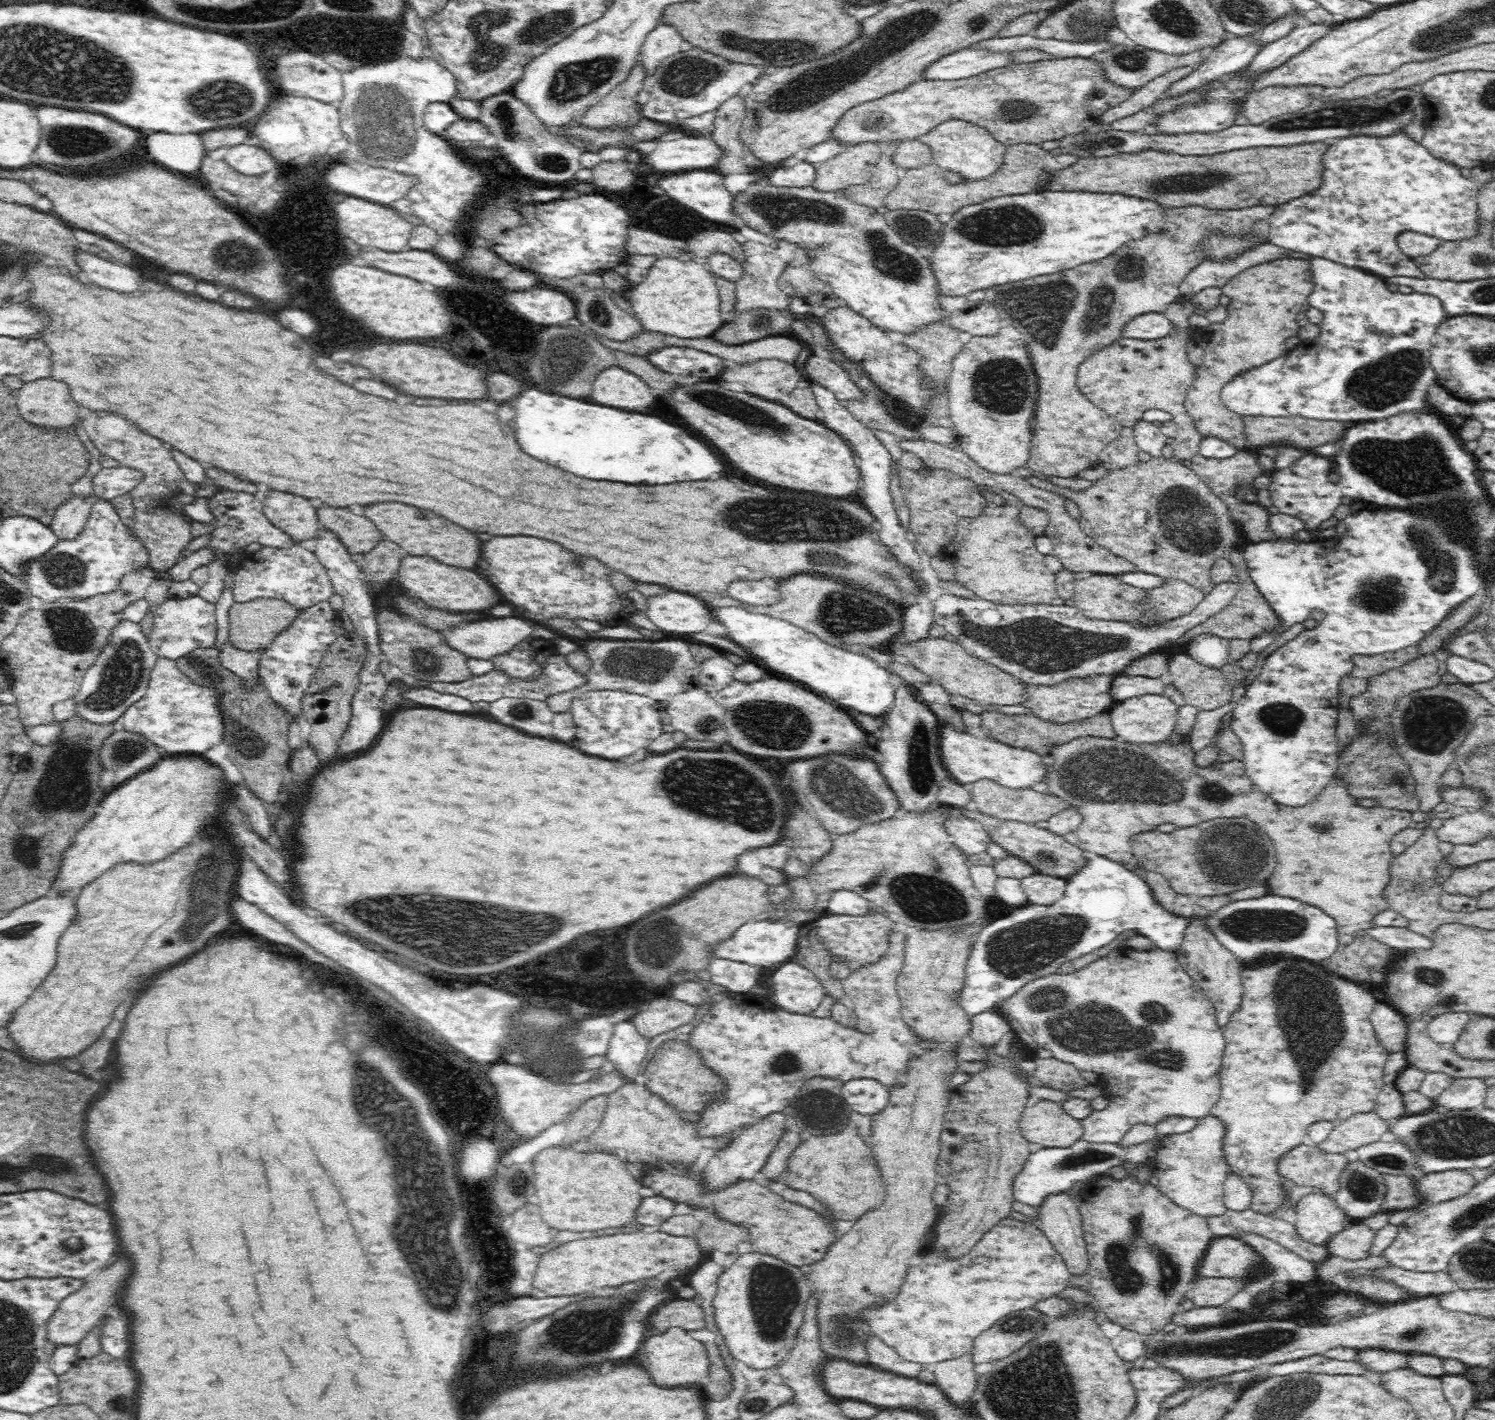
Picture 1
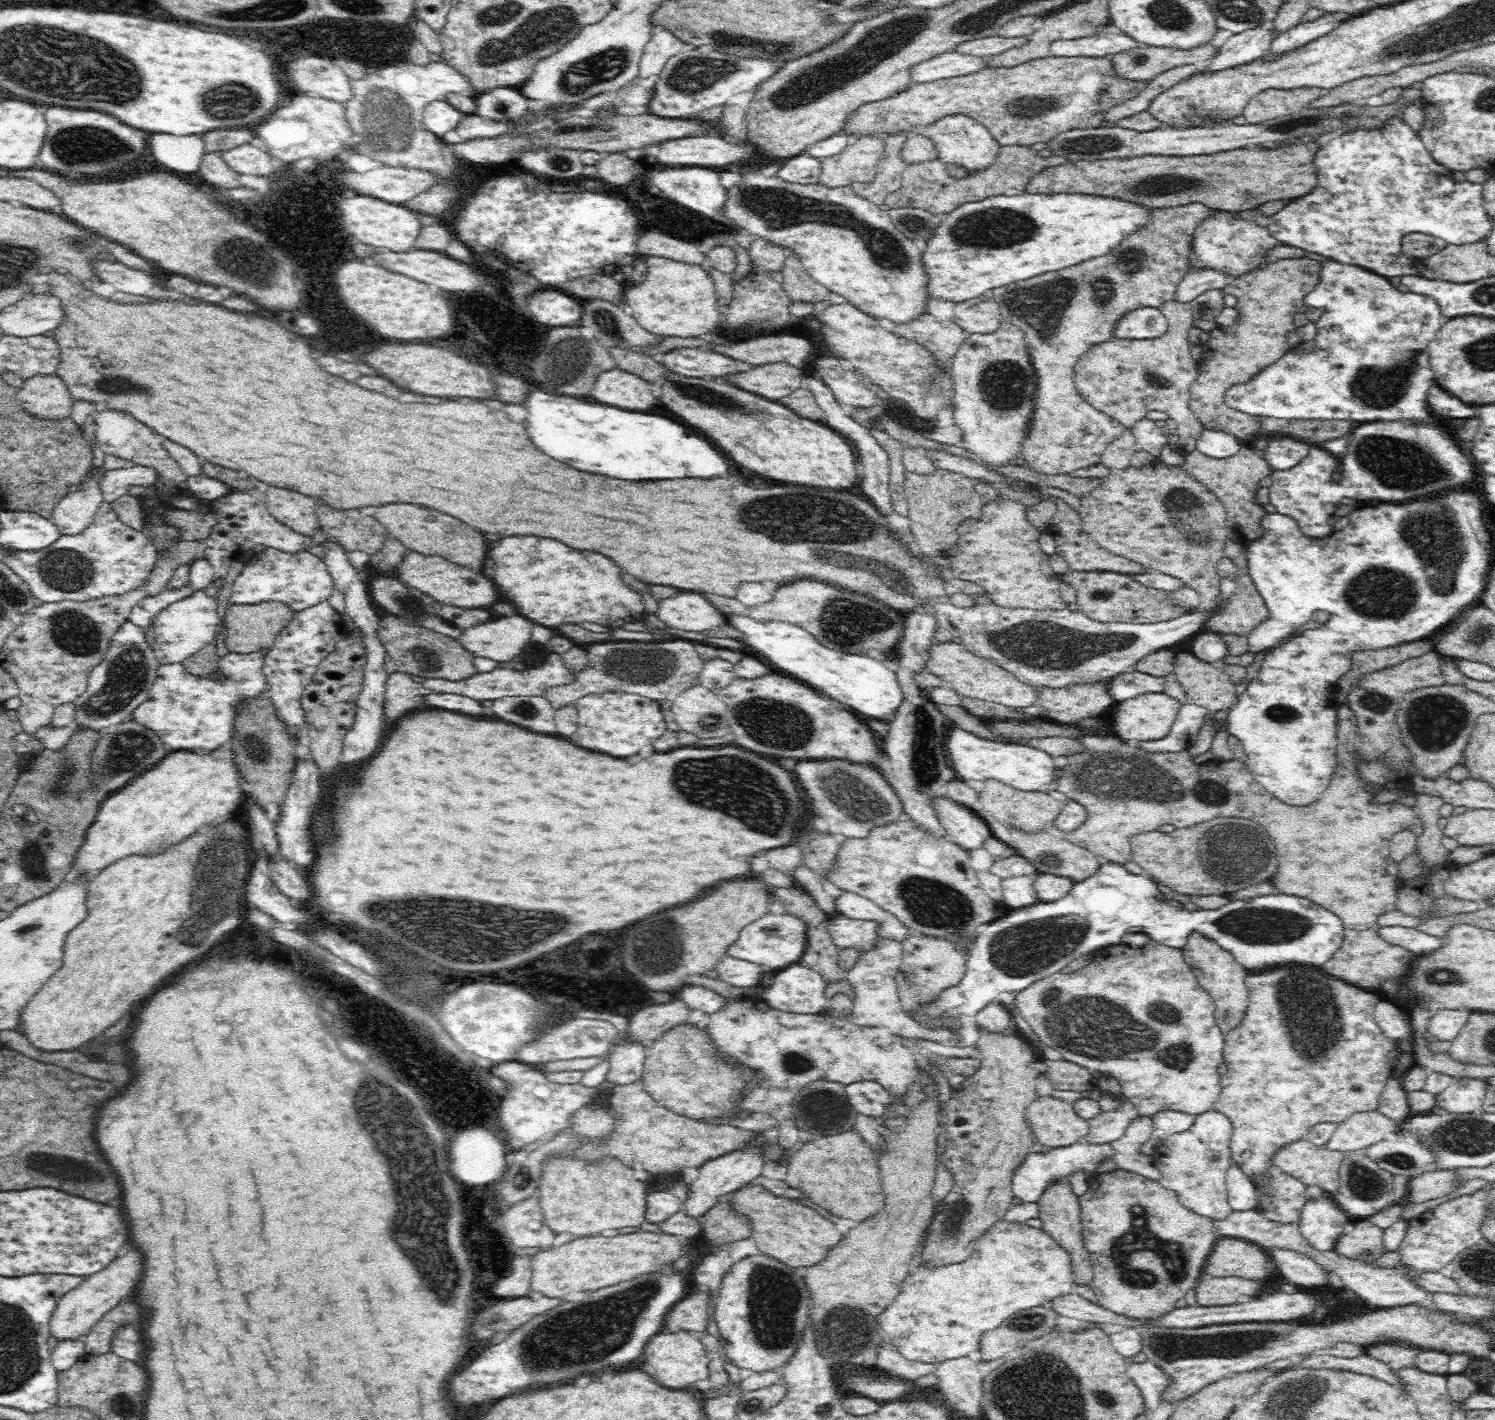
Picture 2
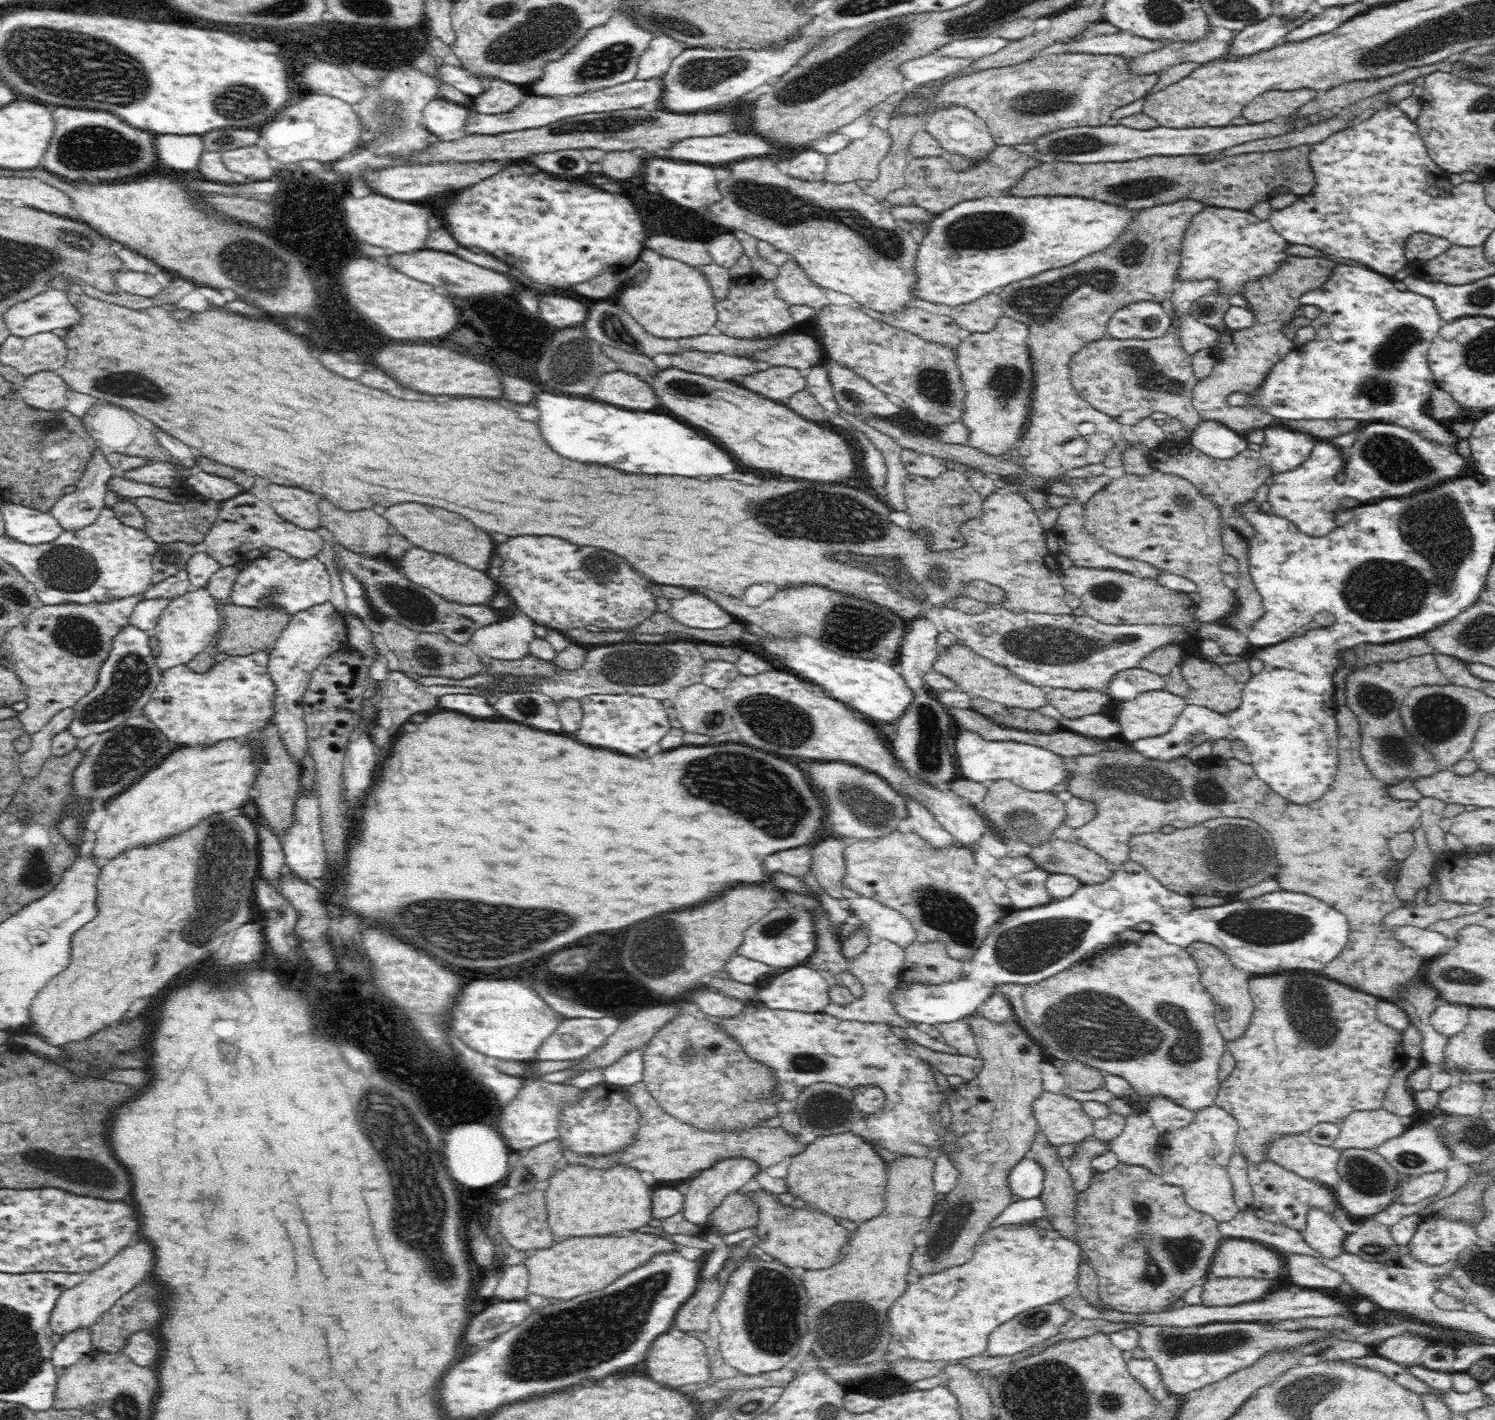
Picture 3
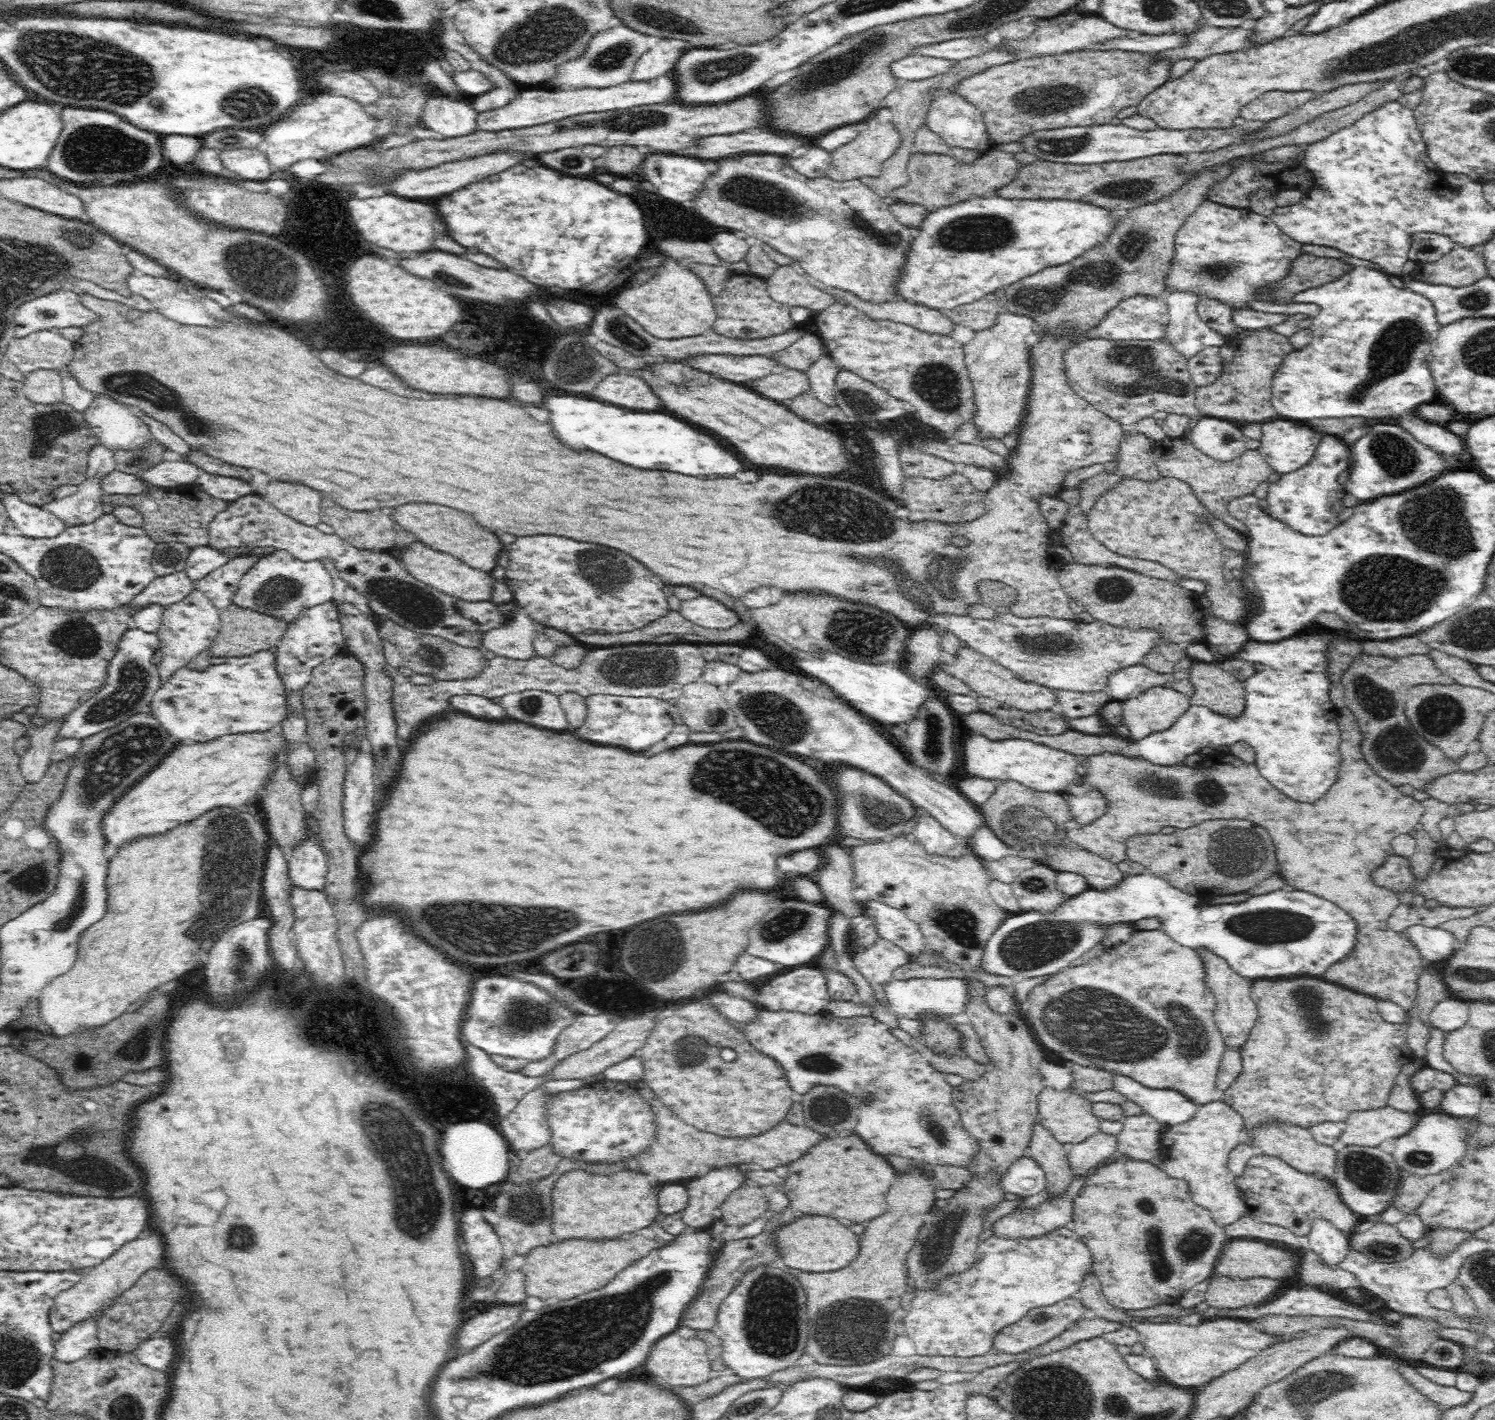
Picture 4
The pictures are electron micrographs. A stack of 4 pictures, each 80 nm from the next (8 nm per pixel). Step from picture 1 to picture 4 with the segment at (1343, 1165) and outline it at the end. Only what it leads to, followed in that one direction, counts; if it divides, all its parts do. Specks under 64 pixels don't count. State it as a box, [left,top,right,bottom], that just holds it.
[1252,1125,1337,1181]

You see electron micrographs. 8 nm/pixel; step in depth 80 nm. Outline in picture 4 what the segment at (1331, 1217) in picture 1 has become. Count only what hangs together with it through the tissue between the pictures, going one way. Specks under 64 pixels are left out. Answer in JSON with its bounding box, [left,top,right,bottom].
[1305,1217,1350,1266]

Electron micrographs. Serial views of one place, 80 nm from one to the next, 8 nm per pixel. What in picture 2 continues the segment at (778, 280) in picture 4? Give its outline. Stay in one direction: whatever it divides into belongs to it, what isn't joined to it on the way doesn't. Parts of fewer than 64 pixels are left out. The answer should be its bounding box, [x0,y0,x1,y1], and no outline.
[781,254,829,303]

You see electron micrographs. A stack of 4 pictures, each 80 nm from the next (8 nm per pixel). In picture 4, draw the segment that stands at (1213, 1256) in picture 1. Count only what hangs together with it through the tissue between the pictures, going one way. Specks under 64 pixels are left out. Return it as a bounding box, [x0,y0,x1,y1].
[1213,1239,1298,1279]

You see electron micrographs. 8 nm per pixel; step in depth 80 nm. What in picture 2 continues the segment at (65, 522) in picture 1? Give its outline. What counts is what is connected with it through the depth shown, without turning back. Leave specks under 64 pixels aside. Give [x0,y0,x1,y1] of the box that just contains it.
[50,468,104,536]

